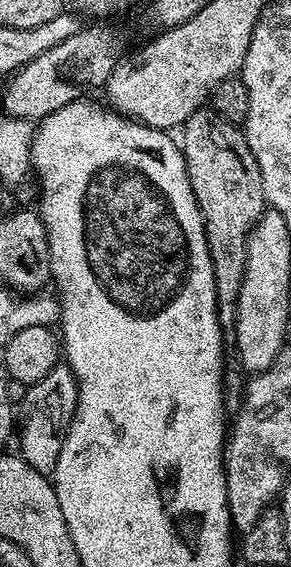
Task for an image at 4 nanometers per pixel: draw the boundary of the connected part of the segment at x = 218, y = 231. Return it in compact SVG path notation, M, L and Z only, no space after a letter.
M196 110L185 121L180 134L179 145L185 156L191 192L195 192L199 212L205 221L207 252L211 252L215 272L217 319L221 321L222 331L229 332L237 320L237 297L249 255L249 234L267 209L263 176L255 152L251 152L251 144L247 144L244 129L236 122L227 121L216 110Z

